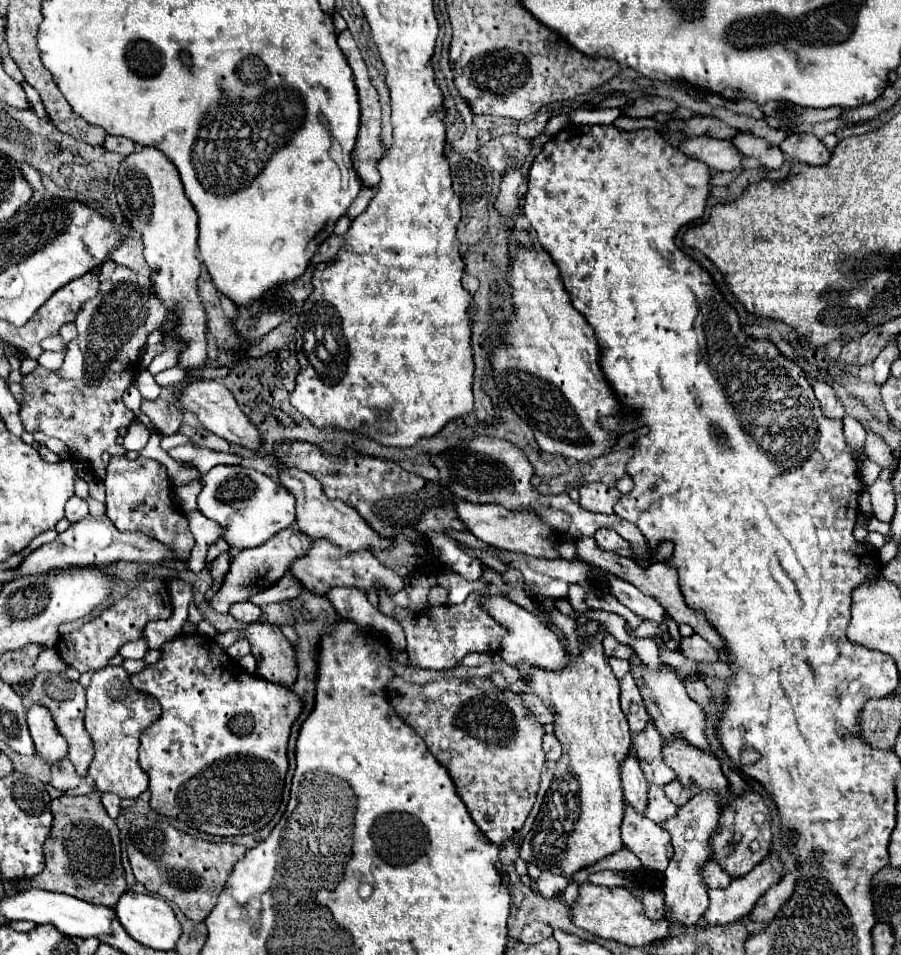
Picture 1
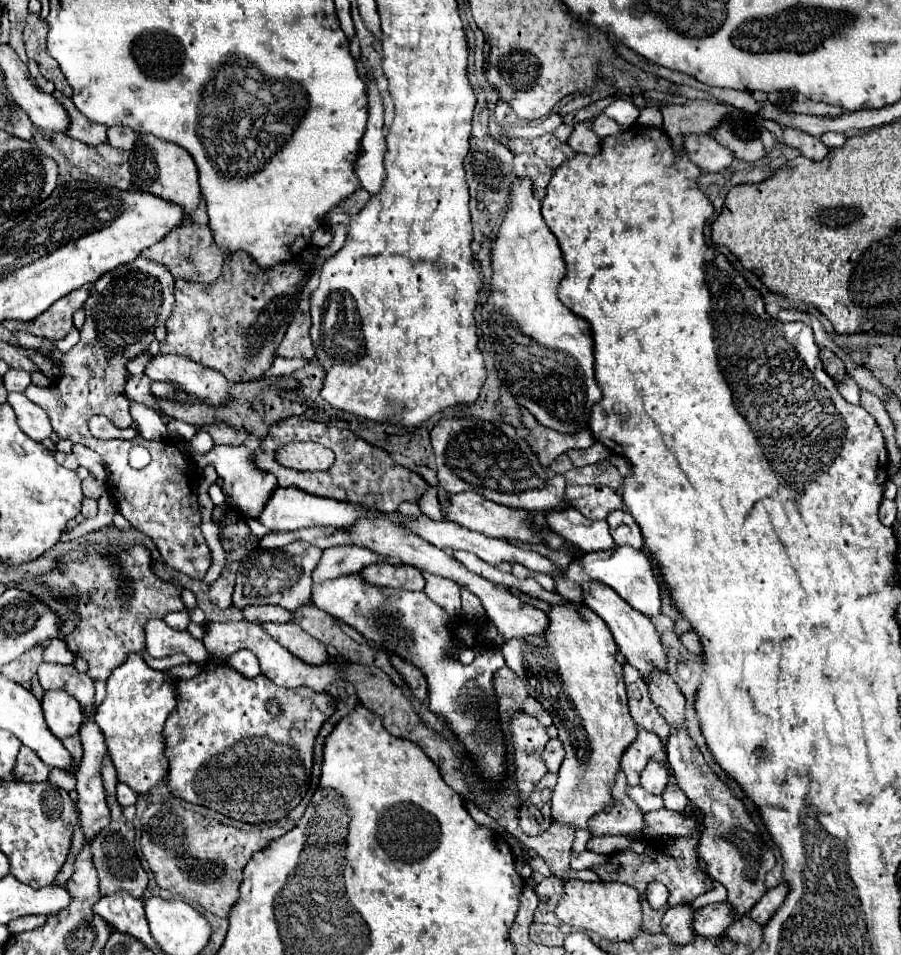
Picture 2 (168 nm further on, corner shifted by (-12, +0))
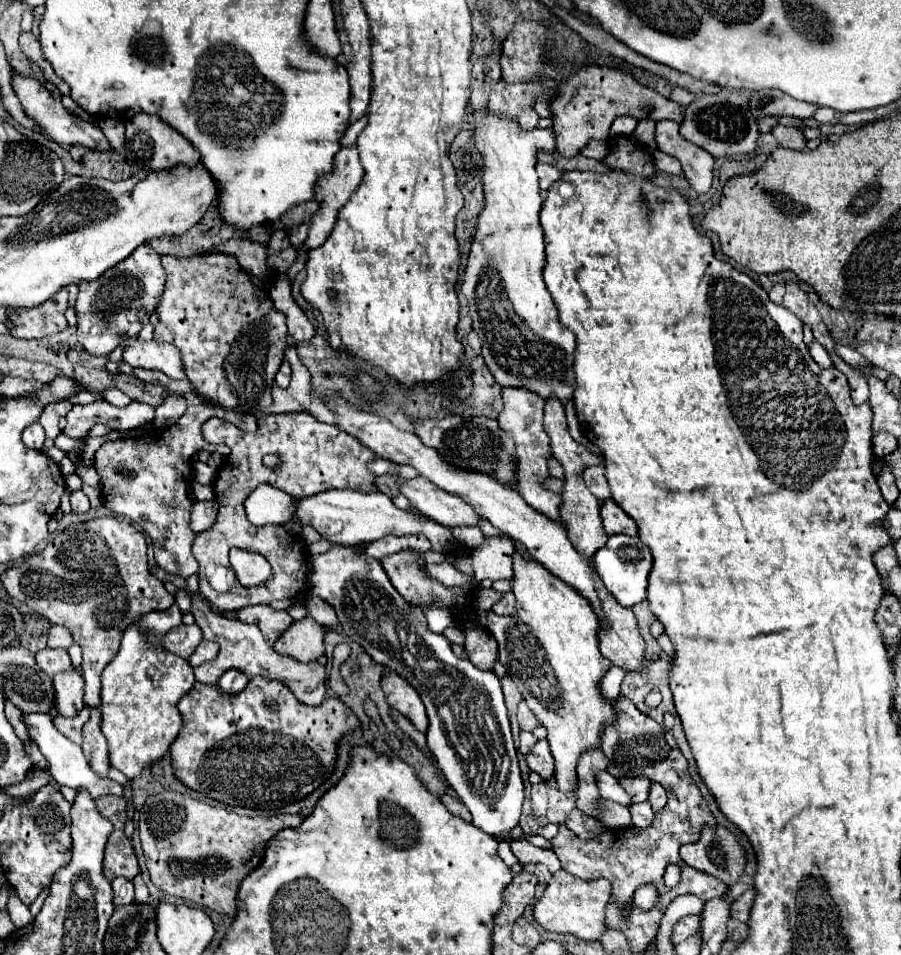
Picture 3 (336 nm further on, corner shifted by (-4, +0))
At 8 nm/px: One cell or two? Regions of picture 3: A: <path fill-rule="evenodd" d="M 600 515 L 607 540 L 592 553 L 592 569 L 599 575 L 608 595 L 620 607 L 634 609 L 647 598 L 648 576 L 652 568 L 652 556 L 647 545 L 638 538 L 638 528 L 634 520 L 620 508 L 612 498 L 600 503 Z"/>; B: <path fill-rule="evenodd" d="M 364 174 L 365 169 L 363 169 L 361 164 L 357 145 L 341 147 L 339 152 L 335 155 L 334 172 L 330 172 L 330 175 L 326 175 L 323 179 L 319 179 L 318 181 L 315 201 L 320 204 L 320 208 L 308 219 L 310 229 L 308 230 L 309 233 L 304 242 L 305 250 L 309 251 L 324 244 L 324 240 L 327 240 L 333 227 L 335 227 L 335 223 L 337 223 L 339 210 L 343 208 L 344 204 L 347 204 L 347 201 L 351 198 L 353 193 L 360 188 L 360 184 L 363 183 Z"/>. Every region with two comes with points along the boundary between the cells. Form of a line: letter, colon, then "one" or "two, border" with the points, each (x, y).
A: two, border (608, 536), (619, 533), (637, 536)
B: one

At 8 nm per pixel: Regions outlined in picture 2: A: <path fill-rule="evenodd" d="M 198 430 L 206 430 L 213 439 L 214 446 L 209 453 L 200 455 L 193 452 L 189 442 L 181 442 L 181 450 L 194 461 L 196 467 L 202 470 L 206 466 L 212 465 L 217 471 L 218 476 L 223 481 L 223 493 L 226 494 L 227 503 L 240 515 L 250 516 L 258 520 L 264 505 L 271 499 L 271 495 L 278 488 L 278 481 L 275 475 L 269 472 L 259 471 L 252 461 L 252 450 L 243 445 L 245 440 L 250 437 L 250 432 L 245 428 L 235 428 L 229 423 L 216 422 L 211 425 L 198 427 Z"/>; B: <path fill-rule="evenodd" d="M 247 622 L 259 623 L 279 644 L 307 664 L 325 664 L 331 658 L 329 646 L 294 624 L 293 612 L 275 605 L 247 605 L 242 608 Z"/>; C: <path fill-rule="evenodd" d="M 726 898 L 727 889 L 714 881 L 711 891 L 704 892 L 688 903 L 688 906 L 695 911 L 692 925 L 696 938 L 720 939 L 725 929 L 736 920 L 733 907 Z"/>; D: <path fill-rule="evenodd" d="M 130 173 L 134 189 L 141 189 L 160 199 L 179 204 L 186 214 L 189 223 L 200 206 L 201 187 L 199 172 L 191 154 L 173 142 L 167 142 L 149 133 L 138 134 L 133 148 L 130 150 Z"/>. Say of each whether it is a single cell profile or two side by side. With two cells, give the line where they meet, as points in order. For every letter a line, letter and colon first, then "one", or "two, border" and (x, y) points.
A: two, border (215, 445), (229, 445), (242, 445)
B: two, border (291, 621), (265, 622), (262, 625)
C: two, border (725, 901), (710, 903), (699, 907), (695, 911)
D: one

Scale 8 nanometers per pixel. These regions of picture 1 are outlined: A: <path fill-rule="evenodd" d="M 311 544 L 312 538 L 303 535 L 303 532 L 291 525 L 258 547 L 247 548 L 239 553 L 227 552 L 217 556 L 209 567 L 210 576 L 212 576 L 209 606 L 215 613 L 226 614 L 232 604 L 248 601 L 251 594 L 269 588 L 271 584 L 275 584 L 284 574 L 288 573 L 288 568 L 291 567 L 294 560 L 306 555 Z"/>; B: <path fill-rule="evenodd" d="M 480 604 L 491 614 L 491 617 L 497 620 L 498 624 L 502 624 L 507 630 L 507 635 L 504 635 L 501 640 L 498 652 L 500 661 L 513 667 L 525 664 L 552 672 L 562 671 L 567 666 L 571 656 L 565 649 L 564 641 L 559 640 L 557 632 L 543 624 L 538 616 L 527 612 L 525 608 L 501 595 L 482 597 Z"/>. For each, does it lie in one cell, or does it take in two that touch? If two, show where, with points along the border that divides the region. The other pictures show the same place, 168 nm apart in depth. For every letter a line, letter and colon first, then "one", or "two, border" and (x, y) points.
A: two, border (231, 554), (222, 584), (211, 596)
B: one

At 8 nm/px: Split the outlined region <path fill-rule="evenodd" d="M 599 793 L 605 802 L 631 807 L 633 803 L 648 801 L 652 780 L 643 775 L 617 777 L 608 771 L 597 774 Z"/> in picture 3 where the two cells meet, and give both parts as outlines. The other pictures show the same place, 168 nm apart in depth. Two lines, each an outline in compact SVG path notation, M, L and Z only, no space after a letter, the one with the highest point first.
M602 771L597 774L599 793L605 798L605 802L615 802L622 806L631 807L634 803L634 797L630 796L621 783L619 777L610 774L608 771Z
M643 775L634 777L620 777L619 783L634 797L634 803L648 801L652 780Z

